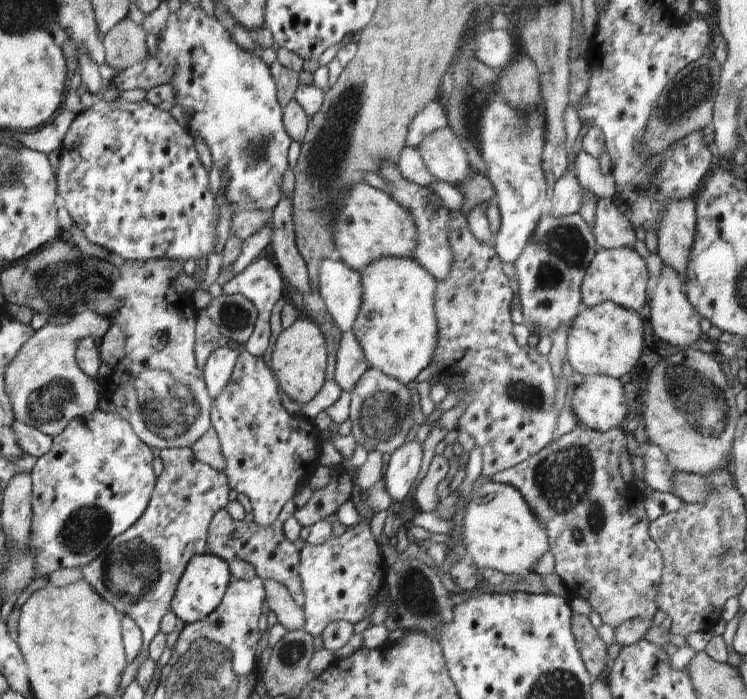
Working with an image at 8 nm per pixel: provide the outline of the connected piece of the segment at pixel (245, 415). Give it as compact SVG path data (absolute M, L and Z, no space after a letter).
M239 350L239 355L230 377L230 382L211 404L211 426L217 432L221 451L225 458L226 476L229 487L236 492L248 496L256 524L266 526L278 519L282 506L297 493L296 470L292 470L290 462L290 420L292 415L282 406L278 396L279 384L272 374L271 368L266 366L263 358L253 357L246 350Z

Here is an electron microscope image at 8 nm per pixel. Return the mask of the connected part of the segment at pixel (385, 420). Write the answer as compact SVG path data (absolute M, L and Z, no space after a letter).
M368 368L358 379L351 390L349 418L351 433L368 452L379 450L382 454L392 454L404 443L408 430L415 424L412 418L409 389L395 378L380 372L375 368Z

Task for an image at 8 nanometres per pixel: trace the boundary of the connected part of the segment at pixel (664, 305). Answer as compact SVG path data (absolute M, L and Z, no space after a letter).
M663 264L660 275L656 279L658 281L653 291L654 296L648 300L653 334L656 334L660 340L680 348L689 347L698 338L705 337L700 330L701 316L692 308L684 294L684 282L677 272L670 265Z

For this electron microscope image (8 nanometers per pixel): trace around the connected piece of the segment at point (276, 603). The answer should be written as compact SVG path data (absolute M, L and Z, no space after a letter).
M264 579L265 599L268 606L276 614L277 622L287 631L302 629L305 621L303 608L294 601L288 589L277 580Z

